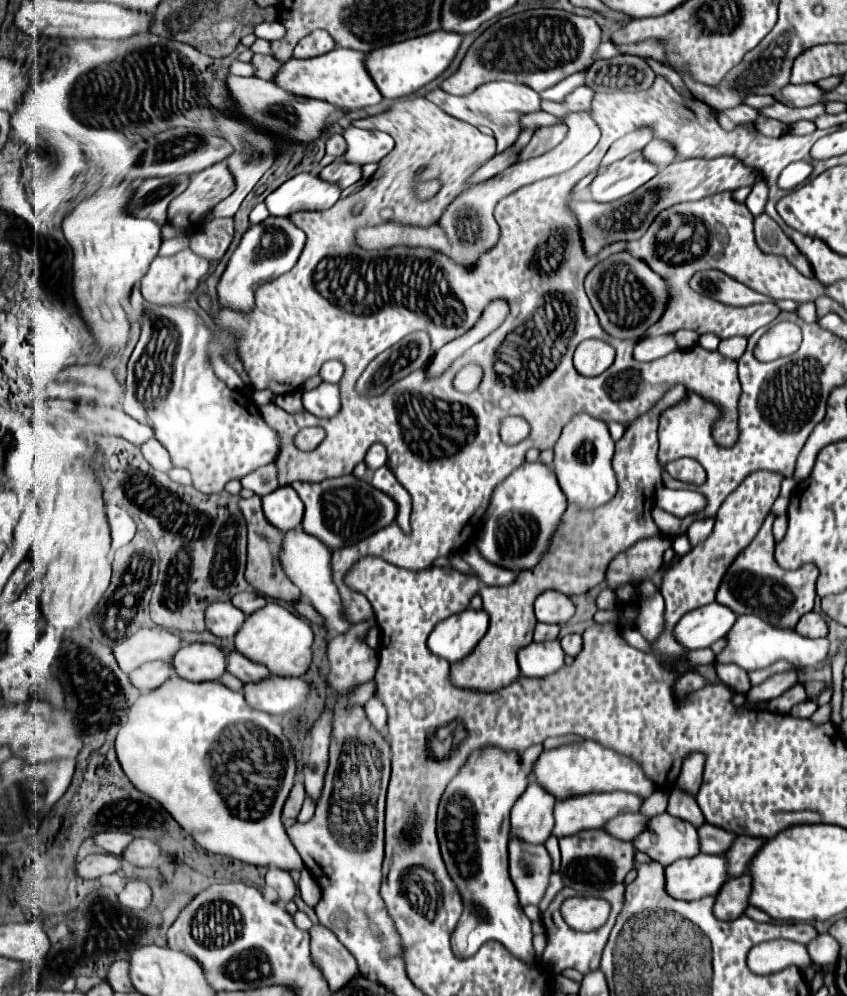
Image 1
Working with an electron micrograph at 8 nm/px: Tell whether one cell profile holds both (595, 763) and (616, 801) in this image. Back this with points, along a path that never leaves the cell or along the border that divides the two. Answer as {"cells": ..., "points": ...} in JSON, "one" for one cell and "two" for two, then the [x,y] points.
{"cells":"two","points":[[557,800],[591,792],[612,791],[633,793],[643,800]]}

